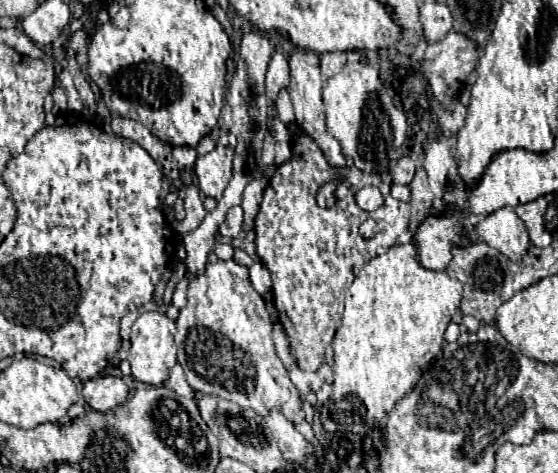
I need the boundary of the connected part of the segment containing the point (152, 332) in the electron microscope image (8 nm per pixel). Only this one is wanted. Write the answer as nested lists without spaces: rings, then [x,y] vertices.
[[[148,311],[142,313],[136,323],[132,325],[132,337],[130,337],[130,349],[128,349],[128,363],[132,369],[132,375],[150,385],[162,385],[170,369],[176,365],[176,343],[174,343],[174,333],[176,333],[176,323],[168,319],[164,313],[158,311]]]

